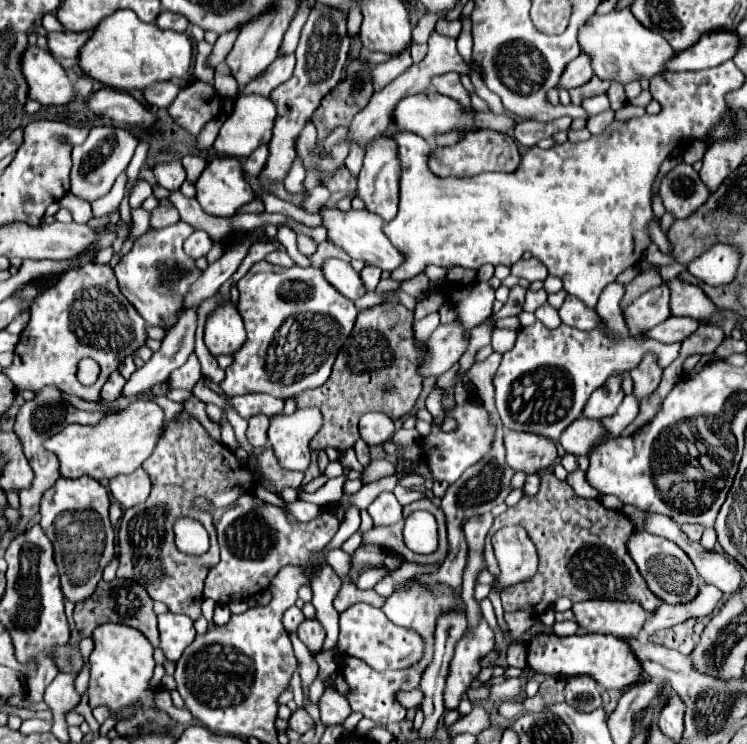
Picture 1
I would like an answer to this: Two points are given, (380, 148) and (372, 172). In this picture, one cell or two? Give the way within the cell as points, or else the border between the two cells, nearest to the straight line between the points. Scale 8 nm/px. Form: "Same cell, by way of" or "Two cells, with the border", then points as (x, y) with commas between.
Same cell, by way of (378, 160)

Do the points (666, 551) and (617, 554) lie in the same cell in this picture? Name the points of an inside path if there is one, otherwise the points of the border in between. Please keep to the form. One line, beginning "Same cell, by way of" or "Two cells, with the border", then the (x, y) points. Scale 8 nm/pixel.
Two cells, with the border (636, 530), (627, 543), (627, 549), (633, 561), (637, 564), (639, 573), (647, 582), (647, 587), (662, 602)

